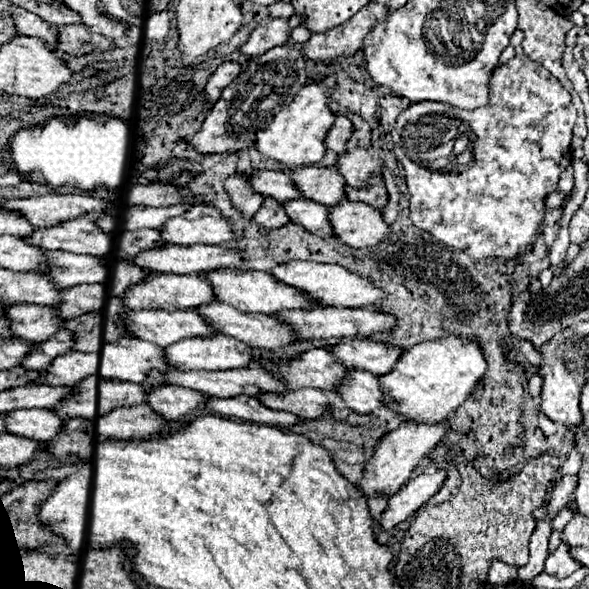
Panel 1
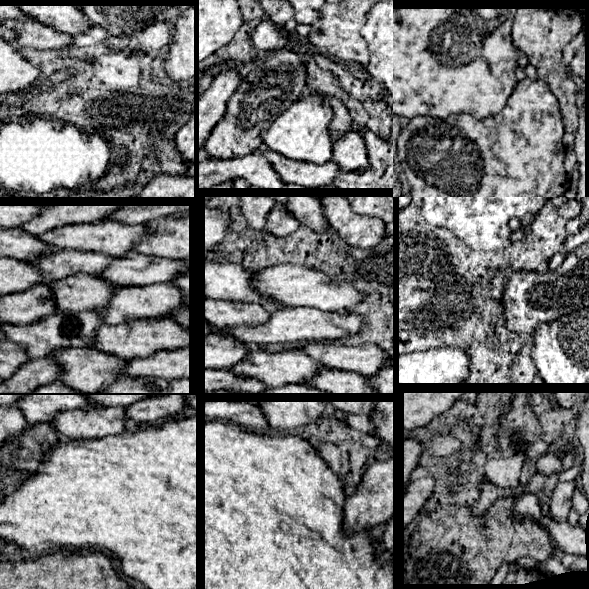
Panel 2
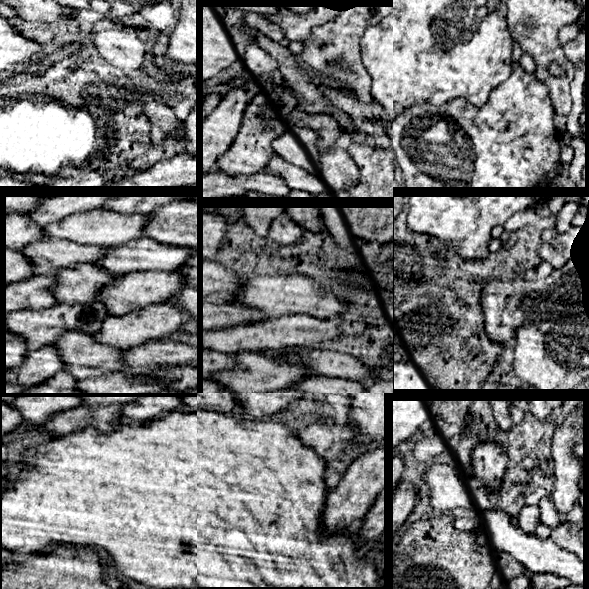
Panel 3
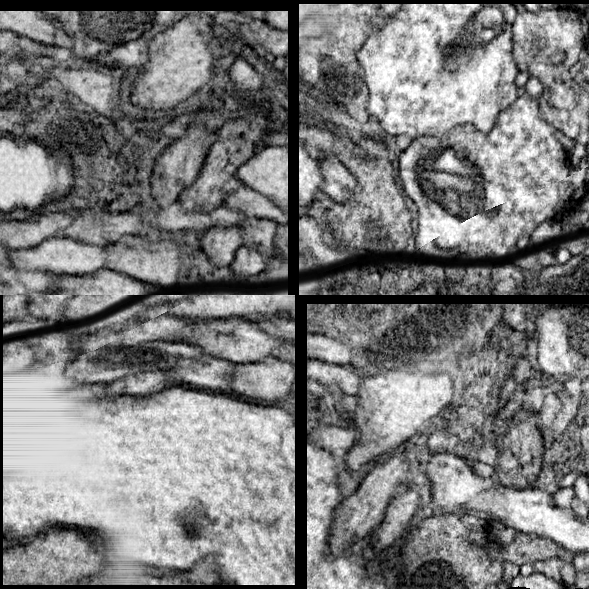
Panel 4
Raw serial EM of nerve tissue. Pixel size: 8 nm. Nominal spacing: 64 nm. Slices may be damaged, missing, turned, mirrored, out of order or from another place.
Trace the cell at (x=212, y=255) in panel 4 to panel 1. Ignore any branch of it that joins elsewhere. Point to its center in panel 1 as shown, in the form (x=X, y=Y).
(x=244, y=200)

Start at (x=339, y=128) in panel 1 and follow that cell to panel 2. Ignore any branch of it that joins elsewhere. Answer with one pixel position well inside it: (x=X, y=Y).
(x=342, y=121)

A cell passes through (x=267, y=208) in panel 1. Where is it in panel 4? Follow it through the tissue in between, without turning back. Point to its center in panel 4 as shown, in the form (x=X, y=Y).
(x=247, y=263)

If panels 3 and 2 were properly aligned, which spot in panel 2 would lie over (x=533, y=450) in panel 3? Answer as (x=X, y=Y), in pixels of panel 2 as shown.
(x=559, y=431)

